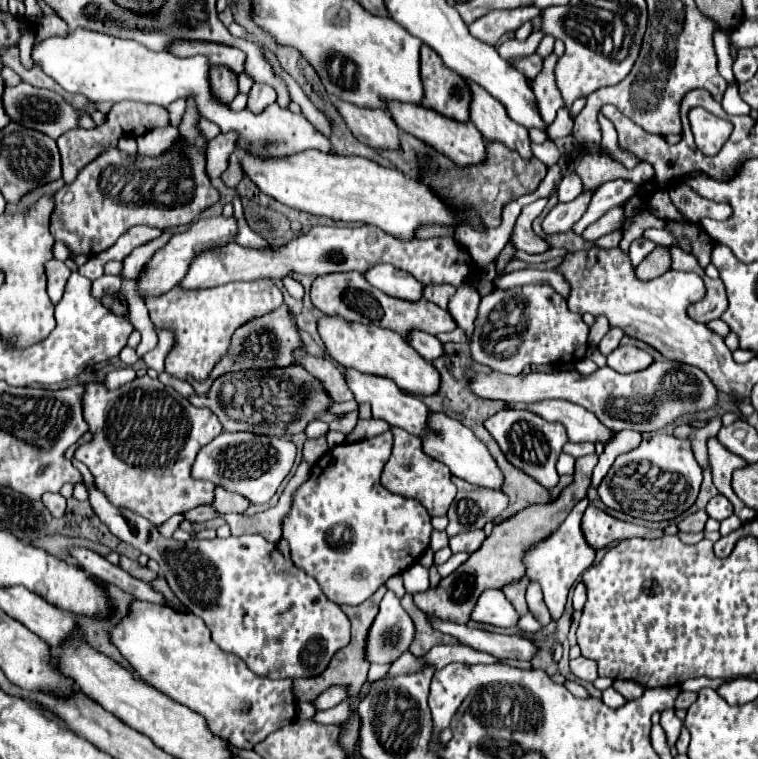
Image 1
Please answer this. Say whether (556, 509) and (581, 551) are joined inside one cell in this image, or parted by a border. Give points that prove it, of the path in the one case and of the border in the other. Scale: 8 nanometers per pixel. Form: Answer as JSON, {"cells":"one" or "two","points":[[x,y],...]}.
{"cells":"two","points":[[543,540],[544,537],[550,536],[551,532],[554,532],[567,519],[569,512],[582,499]]}

